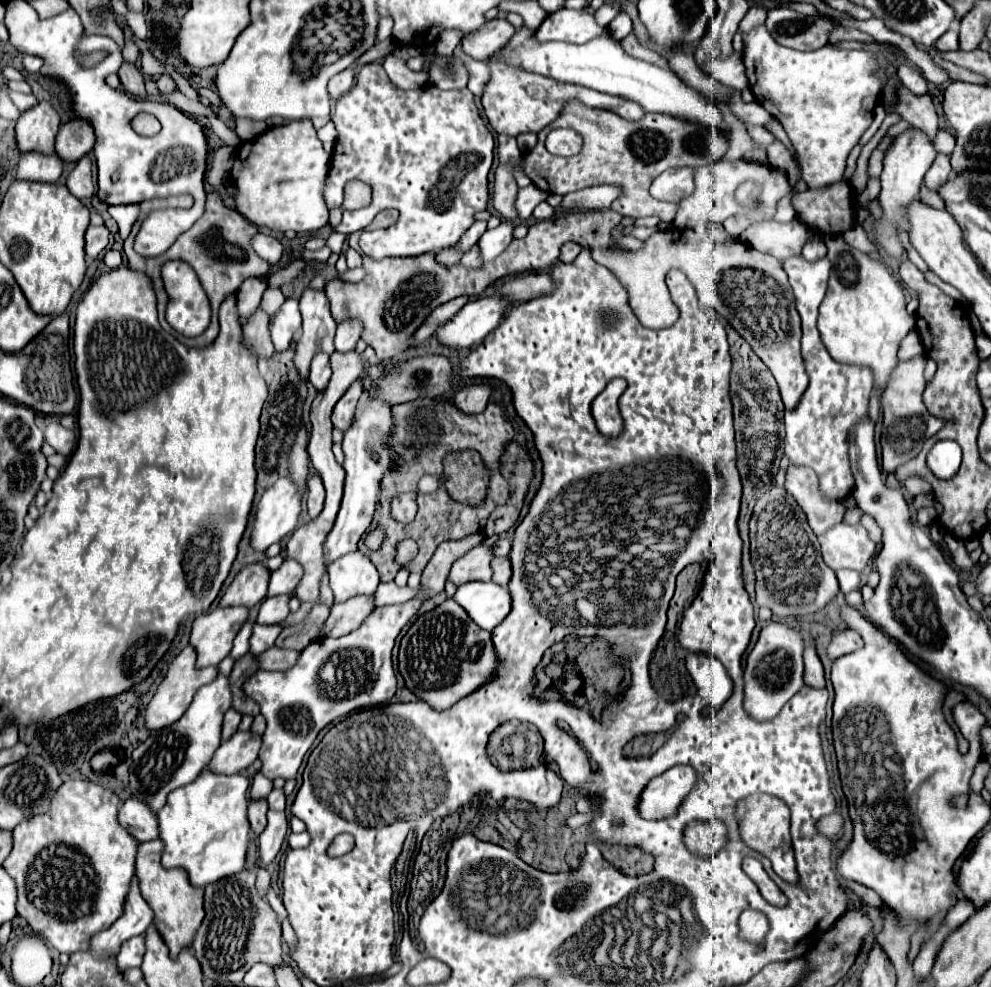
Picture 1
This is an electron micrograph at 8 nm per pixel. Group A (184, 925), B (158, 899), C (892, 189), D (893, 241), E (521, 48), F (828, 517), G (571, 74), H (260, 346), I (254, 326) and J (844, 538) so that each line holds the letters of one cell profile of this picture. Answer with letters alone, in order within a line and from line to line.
A B
C D
E G
F
H I
J

